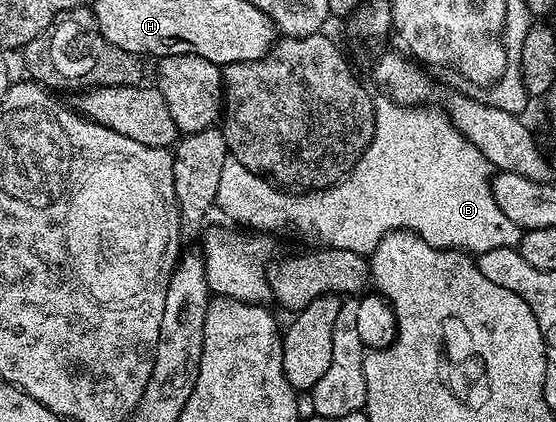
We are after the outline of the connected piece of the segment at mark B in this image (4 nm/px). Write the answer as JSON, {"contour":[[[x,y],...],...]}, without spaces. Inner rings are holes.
{"contour":[[[378,96],[373,106],[373,110],[375,111],[375,131],[373,132],[373,138],[367,147],[367,151],[363,151],[359,163],[355,163],[355,167],[351,173],[348,173],[343,180],[337,181],[334,185],[326,189],[318,189],[316,191],[286,191],[284,188],[274,184],[270,178],[262,177],[260,173],[253,173],[247,167],[243,167],[243,163],[232,159],[225,161],[223,163],[223,175],[219,179],[216,208],[218,210],[222,209],[231,220],[238,221],[241,224],[238,226],[244,227],[249,231],[260,231],[265,235],[294,233],[295,236],[302,237],[305,241],[314,241],[312,244],[317,247],[342,248],[343,251],[353,251],[364,255],[371,255],[379,243],[379,239],[383,239],[383,235],[387,235],[392,229],[407,229],[410,233],[416,233],[426,243],[435,246],[437,249],[460,249],[470,255],[480,255],[487,251],[495,251],[495,247],[507,247],[511,249],[520,246],[523,230],[515,223],[511,223],[511,219],[507,219],[507,215],[503,215],[503,211],[499,209],[499,203],[495,203],[489,161],[449,122],[448,116],[442,110],[440,113],[437,109],[429,108],[433,107],[401,105],[399,102],[393,100],[392,97]]]}

